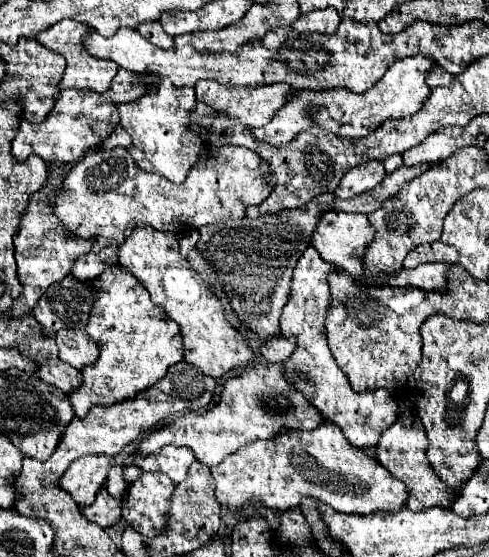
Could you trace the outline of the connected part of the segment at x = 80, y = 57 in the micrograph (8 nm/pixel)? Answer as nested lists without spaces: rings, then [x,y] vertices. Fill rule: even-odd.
[[[59,21],[55,23],[53,27],[45,29],[45,31],[39,31],[35,35],[35,39],[39,43],[43,43],[47,49],[51,51],[57,51],[65,57],[67,61],[67,69],[65,69],[65,75],[63,75],[63,81],[61,81],[61,89],[89,89],[89,91],[95,91],[95,93],[103,93],[111,87],[111,81],[113,77],[117,75],[117,69],[119,65],[117,63],[111,63],[111,61],[105,61],[105,59],[95,59],[93,55],[89,55],[89,51],[85,49],[85,37],[91,33],[93,29],[85,23],[75,23],[75,21]]]

